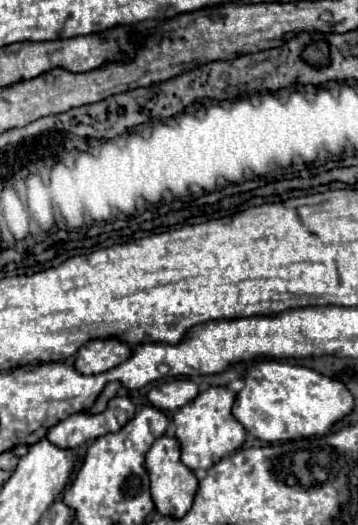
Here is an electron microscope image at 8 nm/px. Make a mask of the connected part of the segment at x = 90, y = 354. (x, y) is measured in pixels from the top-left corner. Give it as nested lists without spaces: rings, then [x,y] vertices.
[[[117,338],[91,340],[79,348],[73,366],[79,370],[79,374],[101,374],[127,360],[129,354],[131,348]]]

